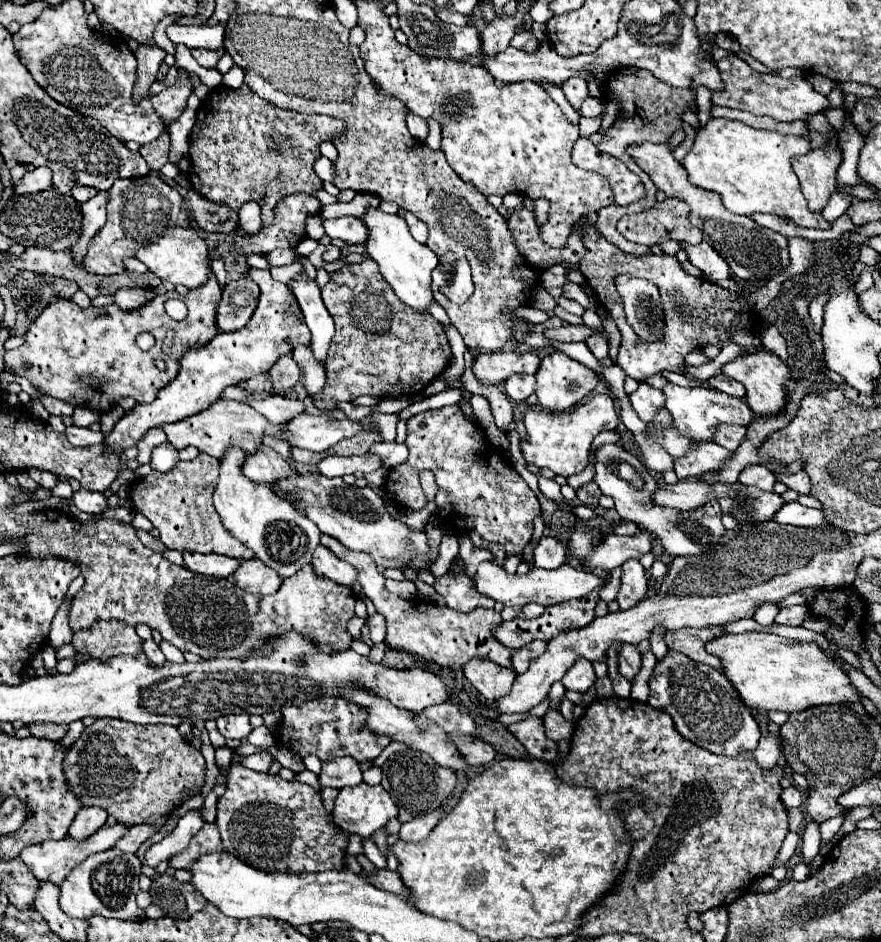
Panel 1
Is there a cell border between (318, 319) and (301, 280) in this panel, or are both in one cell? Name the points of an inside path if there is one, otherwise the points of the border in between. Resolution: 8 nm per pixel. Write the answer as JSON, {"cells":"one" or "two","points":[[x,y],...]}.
{"cells":"one","points":[[317,300]]}

